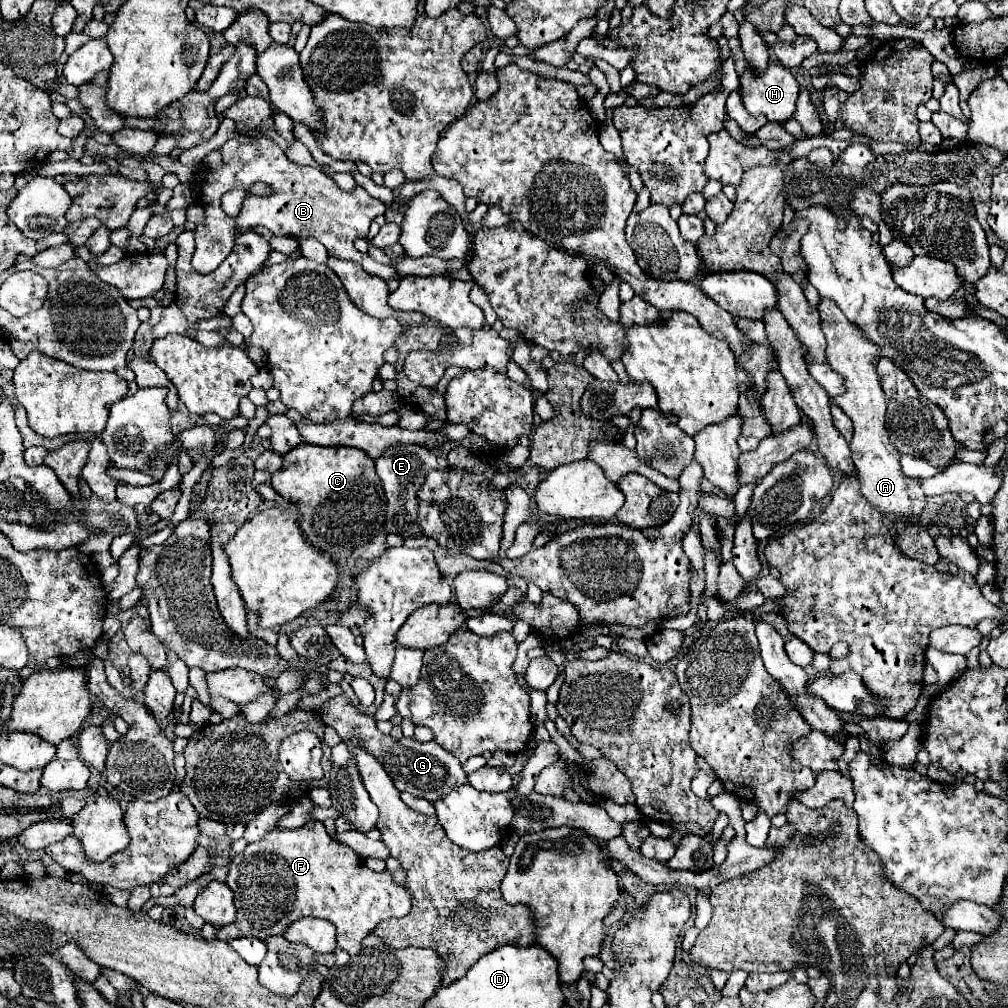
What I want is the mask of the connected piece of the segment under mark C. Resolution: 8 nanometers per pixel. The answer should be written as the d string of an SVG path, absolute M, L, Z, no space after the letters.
M301 443L283 455L283 469L271 475L271 487L299 507L299 525L307 541L335 561L371 541L385 523L385 493L373 459L351 447L319 447Z

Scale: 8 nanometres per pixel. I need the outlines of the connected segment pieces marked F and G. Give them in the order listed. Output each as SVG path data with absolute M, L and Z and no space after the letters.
M309 821L289 831L271 831L265 839L249 843L229 865L225 883L235 893L237 919L217 929L217 939L269 937L281 935L301 917L323 917L337 927L337 945L349 955L361 951L361 941L383 919L405 917L411 909L411 897L403 887L391 881L391 873L375 873L347 845L329 837L321 821Z
M337 695L329 703L323 703L317 709L317 713L323 719L323 723L333 727L341 737L355 737L363 745L363 749L371 751L371 755L375 755L381 761L381 765L387 769L387 773L391 775L399 791L407 791L407 793L413 793L415 797L423 797L435 803L447 793L451 793L457 785L467 783L467 775L463 771L461 761L457 761L441 745L437 745L435 741L419 743L413 737L411 739L403 737L401 741L395 741L391 735L379 733L379 729L375 727L375 721L369 715L359 713L357 707L353 707L345 695Z

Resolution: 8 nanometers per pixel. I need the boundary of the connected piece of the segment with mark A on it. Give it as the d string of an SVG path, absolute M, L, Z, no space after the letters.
M833 301L819 303L819 315L821 315L821 329L827 337L827 363L845 379L847 391L835 399L831 399L835 405L839 405L847 417L853 421L855 435L849 443L851 457L857 469L857 477L861 483L861 495L869 501L873 509L877 509L881 515L891 517L891 535L897 545L897 549L917 561L923 561L927 565L935 565L939 561L937 547L933 543L933 537L923 529L919 517L923 513L923 507L927 505L927 497L921 489L921 483L917 479L911 479L903 475L901 463L899 463L899 451L889 441L887 429L885 429L885 395L879 385L879 377L875 373L875 363L879 359L879 347L871 345L855 325L847 321L847 317L841 313L841 309Z

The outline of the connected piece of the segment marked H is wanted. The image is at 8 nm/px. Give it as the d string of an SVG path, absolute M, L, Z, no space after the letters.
M769 65L765 73L741 75L743 105L751 115L765 115L773 123L785 123L795 113L799 83L783 65Z

